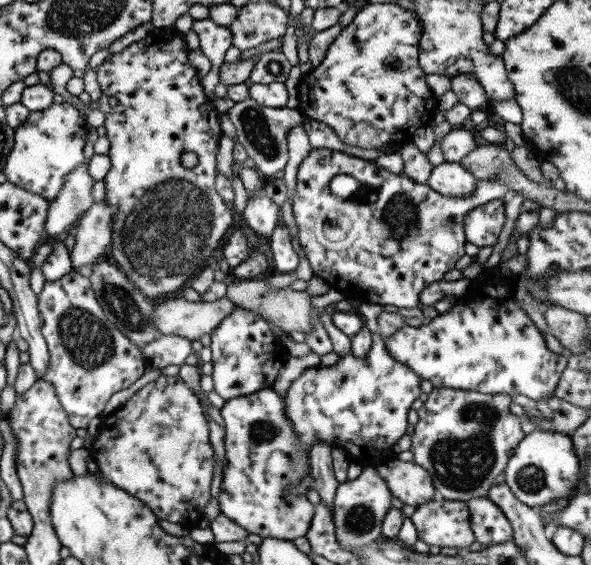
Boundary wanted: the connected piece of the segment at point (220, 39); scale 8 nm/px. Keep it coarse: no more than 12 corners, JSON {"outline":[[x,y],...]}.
{"outline":[[208,17],[193,20],[198,49],[210,62],[200,78],[203,93],[215,98],[219,67],[231,47],[231,32]]}

